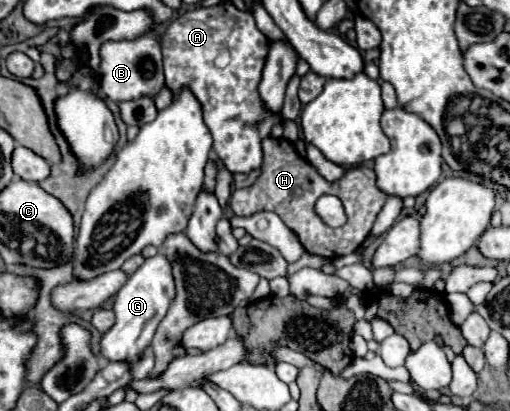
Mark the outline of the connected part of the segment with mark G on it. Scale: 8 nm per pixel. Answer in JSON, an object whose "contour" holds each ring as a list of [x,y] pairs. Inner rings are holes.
{"contour":[[[157,254],[153,258],[147,258],[143,266],[133,276],[129,276],[127,282],[119,288],[119,292],[113,296],[111,304],[113,312],[109,308],[97,308],[93,312],[91,324],[99,332],[105,332],[105,328],[109,328],[99,340],[99,356],[105,358],[107,362],[127,362],[127,364],[139,362],[153,340],[157,324],[163,320],[169,308],[169,300],[173,300],[173,274],[165,256]]]}

